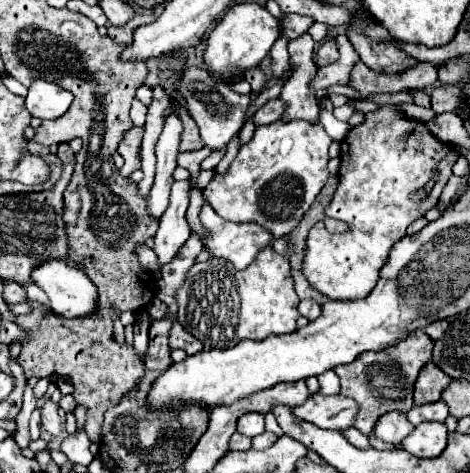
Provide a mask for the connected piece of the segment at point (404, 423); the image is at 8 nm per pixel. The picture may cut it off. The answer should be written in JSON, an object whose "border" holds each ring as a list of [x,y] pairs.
{"border":[[[386,412],[374,424],[376,438],[390,442],[394,446],[400,446],[404,436],[408,436],[412,430],[414,430],[414,426],[408,422],[406,414],[402,414],[402,412]]]}

